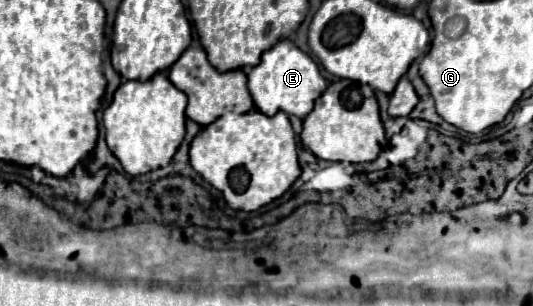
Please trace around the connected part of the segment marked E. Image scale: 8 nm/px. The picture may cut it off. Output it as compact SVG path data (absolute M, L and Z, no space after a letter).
M280 40L276 46L264 52L260 64L254 66L248 74L248 90L252 94L254 106L266 116L286 112L306 118L312 112L314 102L324 94L326 86L328 82L320 74L318 64L290 40Z

